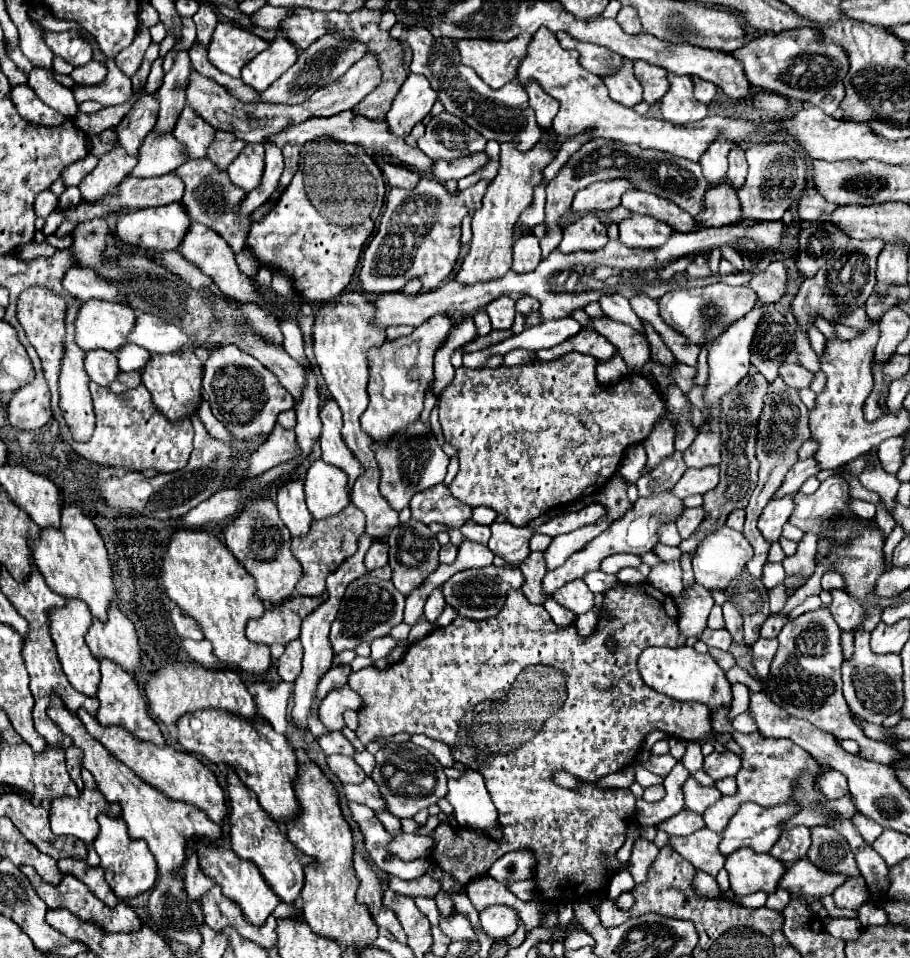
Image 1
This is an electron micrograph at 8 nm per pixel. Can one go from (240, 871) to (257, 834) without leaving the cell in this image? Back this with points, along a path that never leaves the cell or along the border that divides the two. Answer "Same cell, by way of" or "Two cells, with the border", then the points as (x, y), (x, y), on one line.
Two cells, with the border (230, 848), (233, 850), (233, 853), (236, 853), (238, 858), (252, 861), (253, 865), (257, 866), (261, 877), (264, 877), (265, 883), (274, 893)

